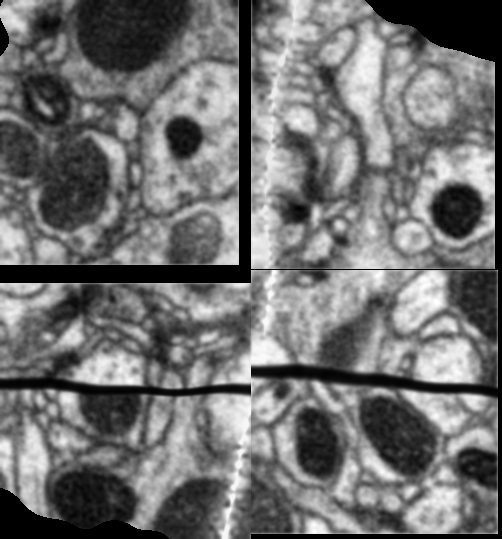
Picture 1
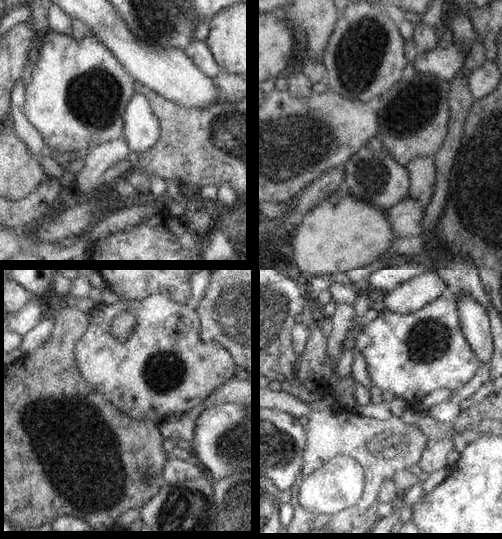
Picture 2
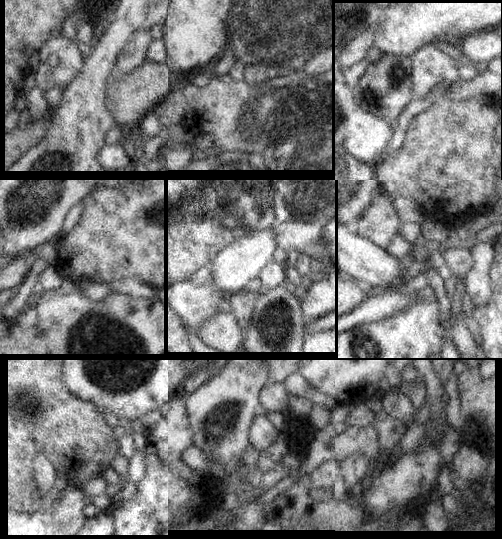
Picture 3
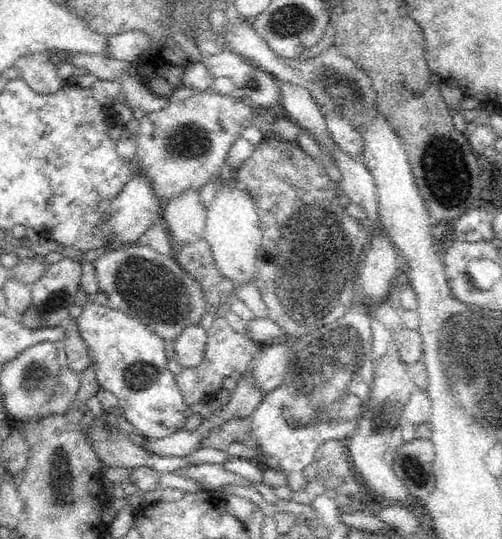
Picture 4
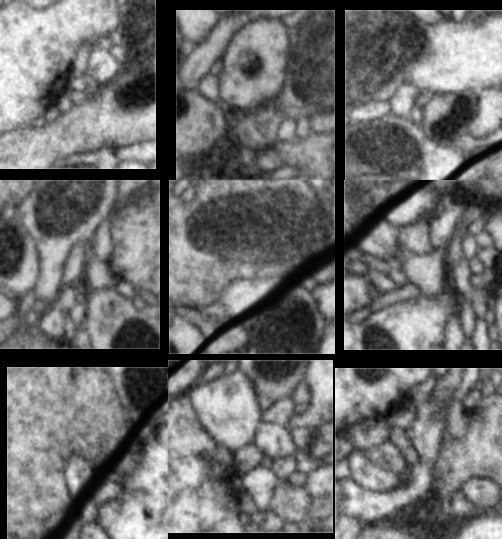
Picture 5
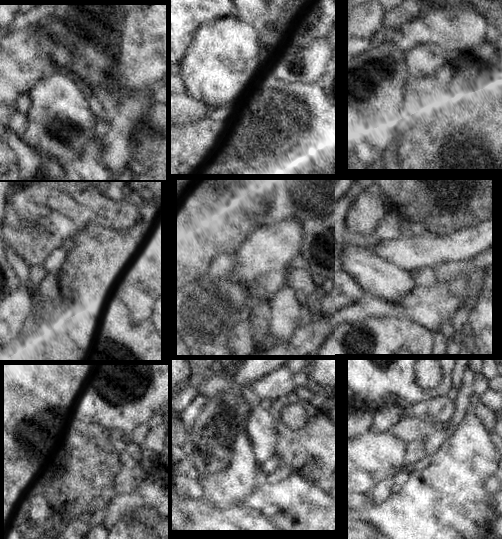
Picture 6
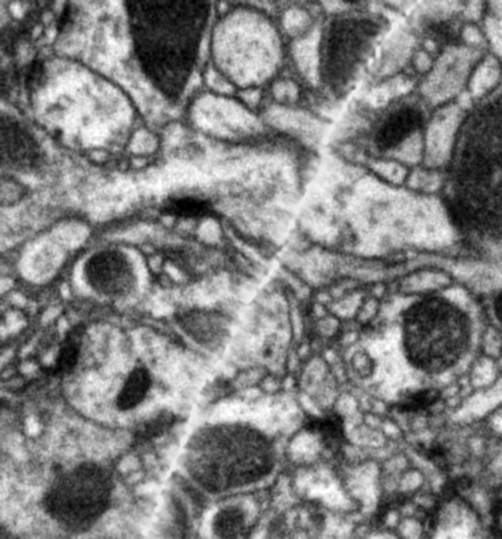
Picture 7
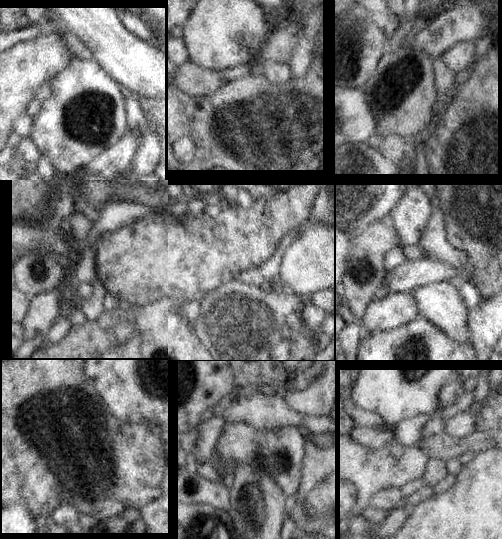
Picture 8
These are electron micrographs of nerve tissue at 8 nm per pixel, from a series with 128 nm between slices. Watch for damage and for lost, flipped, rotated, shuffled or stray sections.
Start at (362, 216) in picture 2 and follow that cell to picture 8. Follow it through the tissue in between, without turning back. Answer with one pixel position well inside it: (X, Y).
(317, 260)

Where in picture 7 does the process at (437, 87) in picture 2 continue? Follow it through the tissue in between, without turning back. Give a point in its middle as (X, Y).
(398, 135)

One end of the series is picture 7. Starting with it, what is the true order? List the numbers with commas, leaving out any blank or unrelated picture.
7, 1, 2, 8, 6, 3, 5, 4

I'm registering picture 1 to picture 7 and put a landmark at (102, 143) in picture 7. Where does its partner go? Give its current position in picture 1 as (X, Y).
(427, 198)

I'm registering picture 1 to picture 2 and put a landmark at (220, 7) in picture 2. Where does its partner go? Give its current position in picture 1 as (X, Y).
(484, 360)

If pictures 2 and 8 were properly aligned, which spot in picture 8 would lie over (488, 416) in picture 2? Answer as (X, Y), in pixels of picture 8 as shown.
(486, 433)

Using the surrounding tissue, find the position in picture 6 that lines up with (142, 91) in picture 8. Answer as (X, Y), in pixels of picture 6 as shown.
(122, 109)

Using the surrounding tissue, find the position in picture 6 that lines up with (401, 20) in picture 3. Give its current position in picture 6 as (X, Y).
(393, 11)

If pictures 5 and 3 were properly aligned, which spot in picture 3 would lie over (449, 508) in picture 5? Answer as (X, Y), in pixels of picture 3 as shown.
(419, 481)

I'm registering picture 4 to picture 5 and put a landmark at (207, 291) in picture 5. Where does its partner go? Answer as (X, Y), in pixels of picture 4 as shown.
(247, 206)

